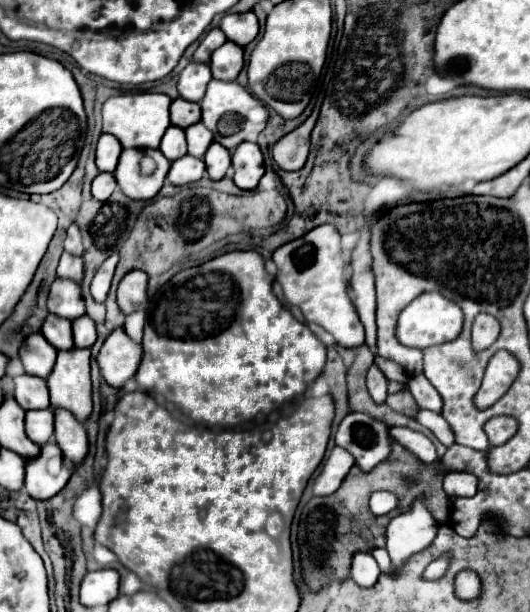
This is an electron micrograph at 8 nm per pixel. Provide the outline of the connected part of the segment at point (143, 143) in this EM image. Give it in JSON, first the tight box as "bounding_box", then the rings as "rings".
{"bounding_box":[103,93,171,149],"rings":[[[125,93],[113,95],[103,103],[103,133],[111,133],[129,149],[157,149],[169,123],[171,99],[161,93]]]}

